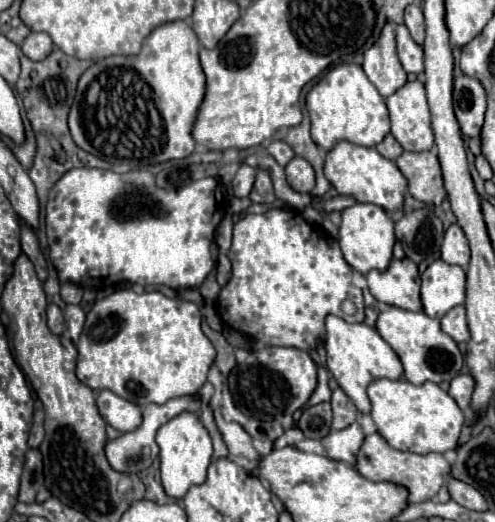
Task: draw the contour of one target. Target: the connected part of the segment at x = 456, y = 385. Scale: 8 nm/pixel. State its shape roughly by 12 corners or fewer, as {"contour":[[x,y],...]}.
{"contour":[[471,375],[451,379],[449,395],[465,409],[471,401],[475,381]]}

